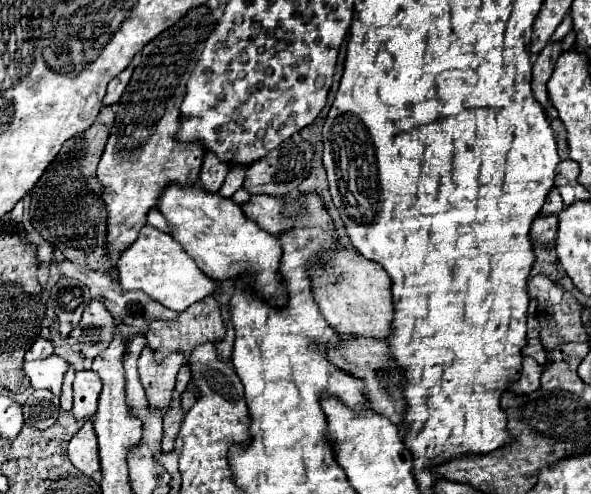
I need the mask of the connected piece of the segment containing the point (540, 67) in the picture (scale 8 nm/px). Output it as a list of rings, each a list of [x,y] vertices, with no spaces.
[[[548,42],[544,46],[544,50],[538,54],[536,62],[534,62],[534,70],[532,70],[532,92],[534,98],[546,106],[548,104],[548,92],[546,92],[546,82],[552,76],[554,64],[558,60],[558,56],[562,54],[562,42]]]

